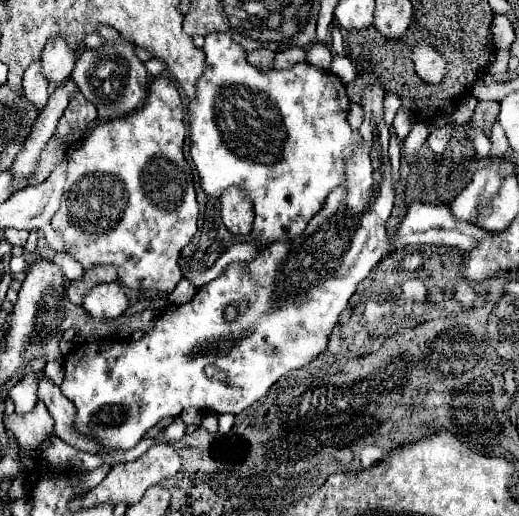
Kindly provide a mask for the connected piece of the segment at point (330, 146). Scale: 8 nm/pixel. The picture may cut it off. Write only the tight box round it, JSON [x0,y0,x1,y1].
[190,33,362,246]

